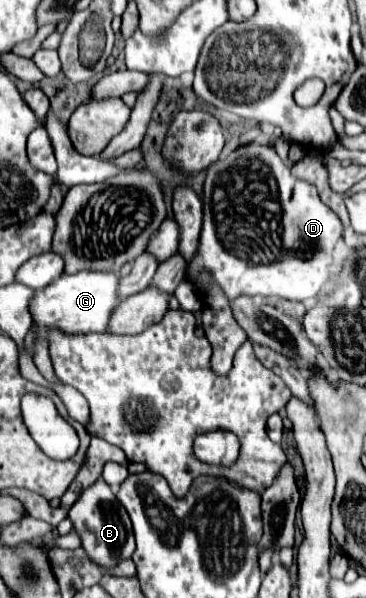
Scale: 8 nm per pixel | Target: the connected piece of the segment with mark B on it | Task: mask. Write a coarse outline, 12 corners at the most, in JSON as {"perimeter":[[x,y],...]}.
{"perimeter":[[106,481],[68,519],[88,559],[112,569],[134,553],[132,523]]}

